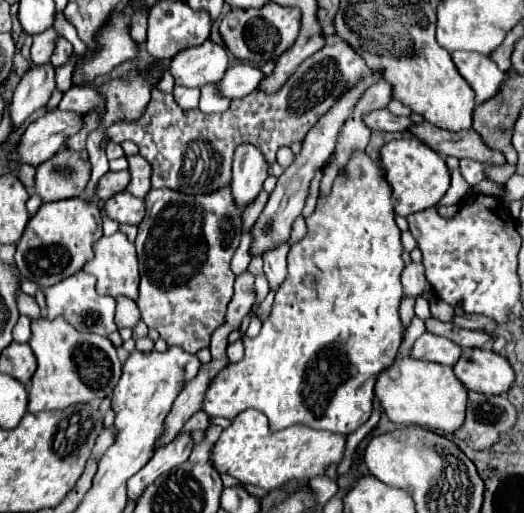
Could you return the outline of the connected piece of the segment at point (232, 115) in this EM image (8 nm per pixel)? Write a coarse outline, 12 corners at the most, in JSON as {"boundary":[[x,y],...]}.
{"boundary":[[335,38],[279,92],[221,114],[183,110],[153,88],[131,140],[153,188],[193,196],[231,182],[239,144],[269,166],[369,68]]}

